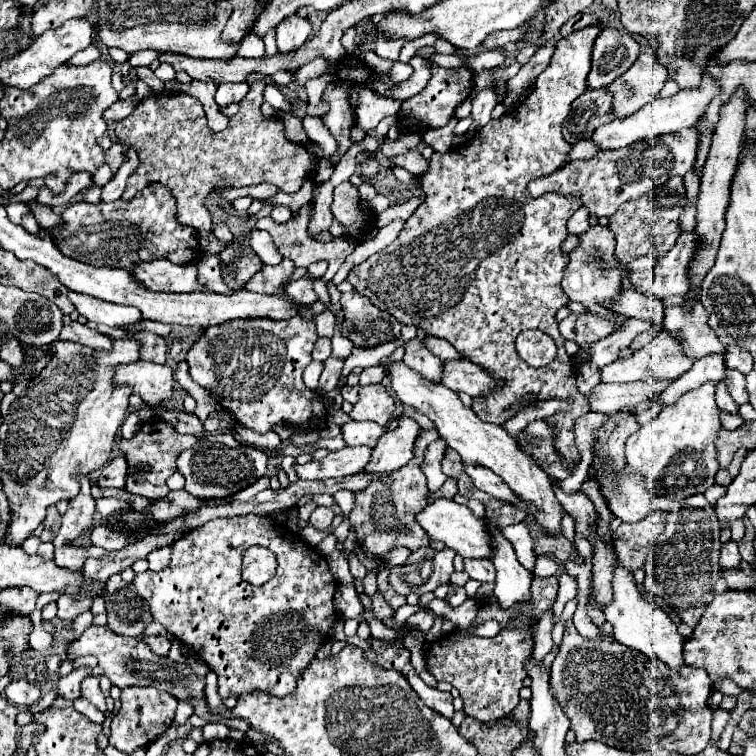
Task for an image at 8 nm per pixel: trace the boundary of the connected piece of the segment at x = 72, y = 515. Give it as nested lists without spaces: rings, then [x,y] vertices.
[[[79,474],[77,476],[77,482],[79,482],[81,490],[75,498],[69,500],[69,508],[63,516],[63,524],[59,528],[59,534],[53,540],[55,548],[77,540],[91,526],[91,520],[93,520],[93,514],[95,514],[95,500],[89,492],[91,490],[91,480],[93,480],[91,474]]]

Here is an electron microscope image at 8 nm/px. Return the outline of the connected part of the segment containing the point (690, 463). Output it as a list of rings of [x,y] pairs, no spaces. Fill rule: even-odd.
[[[705,382],[697,390],[691,390],[683,394],[673,406],[661,408],[659,416],[639,428],[635,434],[631,434],[625,442],[625,472],[639,472],[645,478],[645,486],[655,496],[671,496],[673,500],[683,500],[693,494],[705,492],[709,486],[715,484],[715,474],[719,470],[719,464],[715,460],[715,438],[717,430],[721,428],[719,422],[719,408],[715,404],[715,382]]]

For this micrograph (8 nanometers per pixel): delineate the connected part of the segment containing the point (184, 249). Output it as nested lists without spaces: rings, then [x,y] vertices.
[[[153,184],[141,190],[131,202],[99,202],[87,204],[77,202],[71,204],[61,214],[61,232],[53,236],[57,248],[67,258],[75,258],[79,262],[89,262],[91,266],[113,266],[129,270],[133,262],[153,260],[153,258],[169,258],[175,264],[187,264],[199,256],[199,244],[191,238],[193,228],[181,226],[177,222],[177,208],[167,186]]]

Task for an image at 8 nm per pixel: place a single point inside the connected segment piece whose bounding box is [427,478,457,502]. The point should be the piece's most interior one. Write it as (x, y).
(449, 489)

